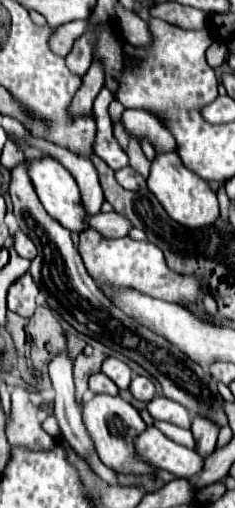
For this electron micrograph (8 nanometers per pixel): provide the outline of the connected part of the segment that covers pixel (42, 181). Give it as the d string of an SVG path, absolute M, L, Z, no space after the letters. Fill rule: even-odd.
M36 158L36 160L28 160L28 176L32 180L32 186L42 202L42 206L46 208L46 212L58 220L64 228L68 228L70 232L82 232L86 228L84 224L84 218L86 218L86 212L84 212L84 206L82 206L82 200L80 200L80 190L78 190L78 184L76 180L72 178L72 174L54 158Z

